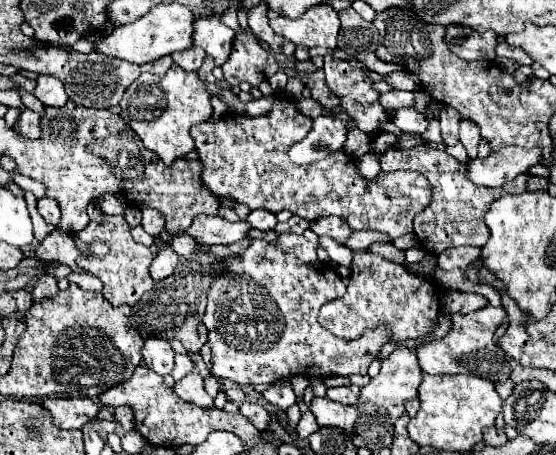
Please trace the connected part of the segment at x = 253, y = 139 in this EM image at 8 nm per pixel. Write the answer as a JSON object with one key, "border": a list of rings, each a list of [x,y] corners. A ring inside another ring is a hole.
{"border":[[[278,94],[266,116],[228,113],[218,122],[192,126],[190,134],[204,164],[202,182],[206,182],[210,192],[228,196],[250,210],[262,208],[274,214],[290,210],[304,220],[340,216],[354,232],[376,230],[388,234],[390,242],[402,234],[413,233],[414,216],[430,204],[430,182],[422,174],[408,172],[380,174],[376,182],[366,182],[356,162],[344,150],[330,154],[314,166],[296,166],[288,158],[288,146],[302,140],[310,126],[312,120],[298,110],[298,104]]]}

